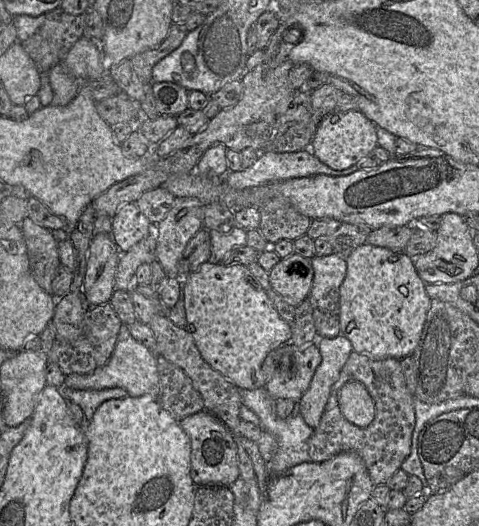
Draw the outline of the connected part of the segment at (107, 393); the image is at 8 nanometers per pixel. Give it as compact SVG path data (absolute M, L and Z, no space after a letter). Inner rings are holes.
M63 386L58 389L61 390L61 393L66 400L71 400L82 408L86 421L89 422L92 420L97 408L104 401L109 399L124 398L129 395L127 390L120 387L105 388L100 390L78 390Z

